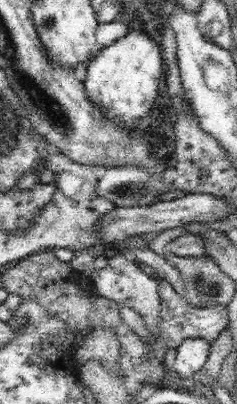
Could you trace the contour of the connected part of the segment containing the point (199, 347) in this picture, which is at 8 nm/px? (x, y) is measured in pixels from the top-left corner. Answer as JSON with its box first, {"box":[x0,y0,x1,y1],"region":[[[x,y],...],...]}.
{"box":[175,337,211,376],"region":[[[201,337],[184,340],[177,348],[175,370],[183,376],[197,372],[206,362],[211,342]]]}

